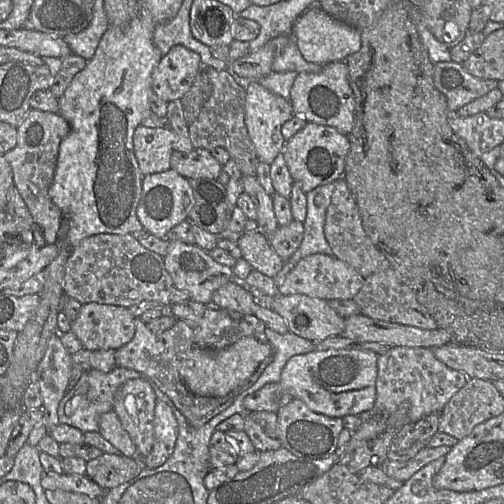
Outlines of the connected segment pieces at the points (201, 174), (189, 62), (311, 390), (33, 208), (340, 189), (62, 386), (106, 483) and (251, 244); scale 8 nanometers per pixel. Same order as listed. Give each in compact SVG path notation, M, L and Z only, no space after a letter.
M194 148L190 152L173 151L170 164L187 179L217 179L223 170L223 165L205 148Z
M176 44L165 54L152 73L152 90L160 99L181 100L190 89L201 66L201 57Z
M314 350L291 357L282 370L279 384L294 399L301 399L314 412L343 418L370 410L376 400L378 354L371 350Z
M31 109L18 126L15 148L5 153L13 171L14 185L24 199L33 221L40 227L47 244L57 242L62 212L49 196L53 183L61 141L70 133L69 123L60 113Z
M344 178L337 179L334 186L324 225L325 237L334 256L352 266L364 278L390 268L387 257L365 232L357 203Z
M56 332L50 337L44 356L35 372L35 379L39 383L42 397L44 423L48 432L60 424L58 406L67 393L73 367L72 354L64 348L60 334Z
M103 453L86 464L86 476L104 491L136 478L144 469L138 460L124 455Z
M258 230L243 232L237 240L242 257L253 270L275 278L284 266L284 260L271 246L268 237Z

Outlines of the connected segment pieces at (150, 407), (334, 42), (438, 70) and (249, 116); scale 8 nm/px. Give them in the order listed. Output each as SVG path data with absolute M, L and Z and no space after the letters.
M136 378L123 383L114 396L113 410L134 443L140 460L150 454L154 444L157 401L150 383Z
M318 4L310 6L297 17L291 35L305 60L317 64L346 61L361 46L361 30L333 18Z
M452 60L435 63L433 78L436 88L445 96L451 113L497 89L500 82L476 78L462 64Z
M252 80L249 83L245 96L245 125L259 161L270 165L283 151L286 140L281 133L281 128L293 114L290 99L269 91L258 80Z

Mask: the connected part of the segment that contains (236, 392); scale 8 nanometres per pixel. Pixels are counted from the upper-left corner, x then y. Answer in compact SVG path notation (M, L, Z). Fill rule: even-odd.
M213 302L205 305L206 310L202 317L178 319L173 327L157 334L149 330L147 324L140 318L136 318L134 338L115 352L117 367L136 370L152 379L158 389L173 401L193 428L202 427L213 417L226 410L241 393L257 382L273 359L273 347L265 334L266 325L259 318L253 314L243 314L222 308ZM244 337L263 341L265 358L254 374L223 397L203 397L193 394L181 379L179 372L185 354L194 349L219 350Z

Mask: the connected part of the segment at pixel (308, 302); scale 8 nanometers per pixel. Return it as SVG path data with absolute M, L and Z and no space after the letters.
M277 294L271 309L284 318L290 332L314 343L341 335L345 328L345 318L320 298Z

